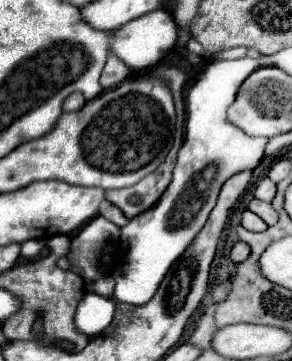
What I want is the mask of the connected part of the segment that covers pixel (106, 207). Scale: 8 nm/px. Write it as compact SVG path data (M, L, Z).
M102 200L102 204L100 204L100 214L104 216L104 218L108 218L110 222L114 222L116 226L124 226L128 220L126 220L126 216L116 208L116 206L112 206L108 200Z

